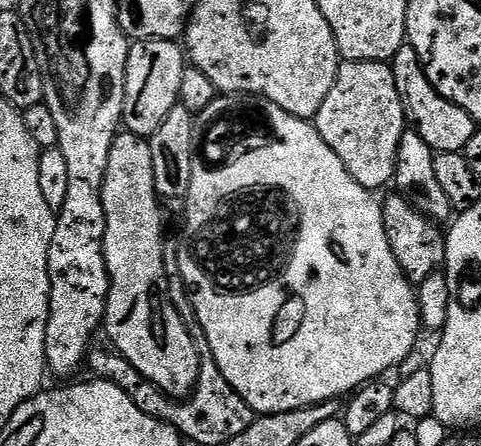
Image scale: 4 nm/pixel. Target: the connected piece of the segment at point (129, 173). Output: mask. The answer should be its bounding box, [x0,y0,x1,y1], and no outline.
[102,132,198,400]

